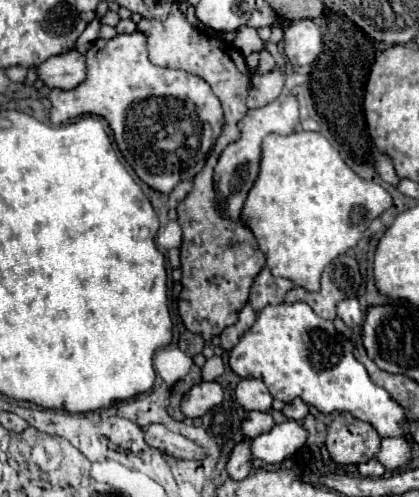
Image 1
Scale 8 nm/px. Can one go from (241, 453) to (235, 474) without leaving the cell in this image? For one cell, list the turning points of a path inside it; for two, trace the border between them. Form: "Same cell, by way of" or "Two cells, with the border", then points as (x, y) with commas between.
Same cell, by way of (232, 470)

